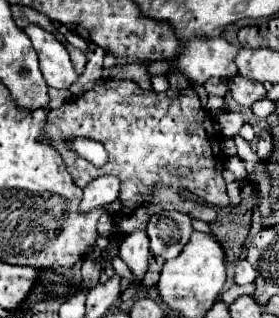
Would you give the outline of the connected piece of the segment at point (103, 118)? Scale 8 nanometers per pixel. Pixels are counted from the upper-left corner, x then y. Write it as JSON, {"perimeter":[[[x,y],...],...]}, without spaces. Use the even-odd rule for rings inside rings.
{"perimeter":[[[178,72],[170,76],[170,90],[180,96],[168,100],[164,98],[168,92],[146,92],[130,80],[108,78],[98,80],[90,92],[72,98],[46,114],[42,140],[60,152],[78,186],[86,186],[104,174],[118,176],[122,209],[113,218],[122,236],[134,230],[146,230],[150,216],[162,210],[178,208],[178,212],[210,224],[216,220],[214,206],[224,208],[230,204],[222,178],[224,154],[220,138],[214,132],[212,116],[200,106],[198,94]],[[72,138],[90,138],[104,144],[108,162],[98,168],[80,158],[76,152],[68,150],[66,142]],[[188,194],[206,204],[186,204],[184,196]]]}

